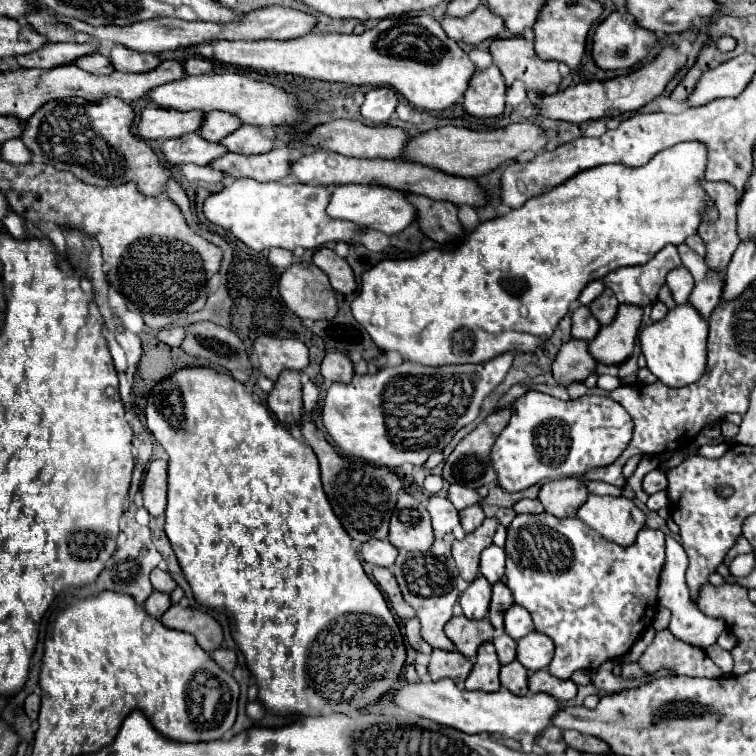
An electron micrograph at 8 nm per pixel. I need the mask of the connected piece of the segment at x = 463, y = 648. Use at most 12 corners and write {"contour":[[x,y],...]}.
{"contour":[[456,616],[446,636],[466,658],[474,658],[484,640],[492,640],[492,624]]}

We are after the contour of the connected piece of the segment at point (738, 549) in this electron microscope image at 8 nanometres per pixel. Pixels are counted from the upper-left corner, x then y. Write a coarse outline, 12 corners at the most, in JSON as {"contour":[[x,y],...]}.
{"contour":[[744,536],[726,554],[724,562],[728,564],[738,554],[752,552],[752,546]]}

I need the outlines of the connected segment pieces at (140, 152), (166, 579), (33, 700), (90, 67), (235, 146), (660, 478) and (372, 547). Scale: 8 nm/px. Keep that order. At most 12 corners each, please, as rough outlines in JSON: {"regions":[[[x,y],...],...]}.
{"regions":[[[120,98],[44,104],[22,142],[92,186],[172,180]],[[160,568],[152,570],[154,590],[170,592],[176,588],[170,572]],[[30,694],[24,702],[24,712],[30,720],[38,718],[40,696]],[[100,52],[76,60],[78,68],[92,74],[112,74],[110,58]],[[240,126],[222,144],[238,154],[264,154],[276,146],[258,126]],[[662,470],[644,476],[642,488],[648,496],[666,490],[668,480]],[[368,540],[360,554],[368,564],[390,568],[398,550],[388,540]]]}

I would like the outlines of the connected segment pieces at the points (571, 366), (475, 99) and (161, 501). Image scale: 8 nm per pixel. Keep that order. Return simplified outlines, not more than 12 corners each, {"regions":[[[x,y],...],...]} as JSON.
{"regions":[[[572,338],[552,364],[558,384],[594,374],[588,342]],[[496,64],[476,70],[464,108],[478,118],[504,112],[506,86]],[[166,460],[148,466],[142,484],[150,516],[166,510]]]}

